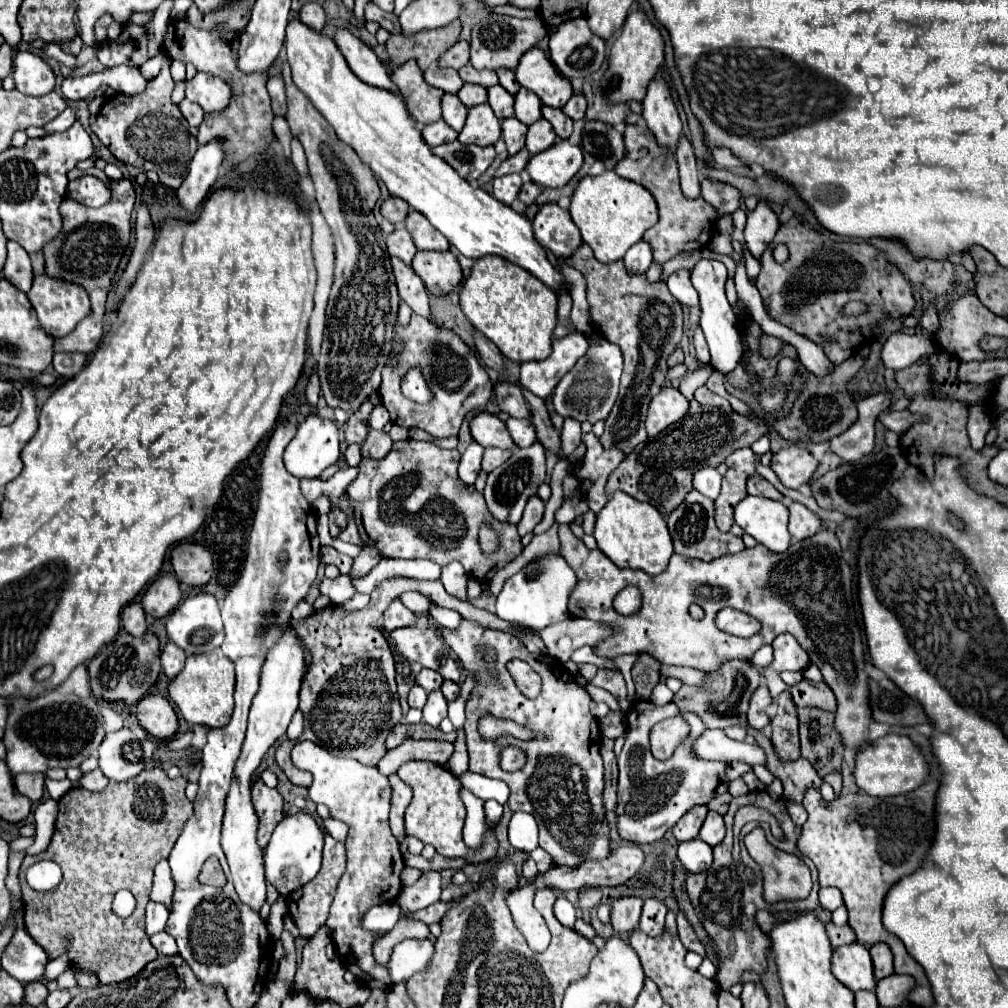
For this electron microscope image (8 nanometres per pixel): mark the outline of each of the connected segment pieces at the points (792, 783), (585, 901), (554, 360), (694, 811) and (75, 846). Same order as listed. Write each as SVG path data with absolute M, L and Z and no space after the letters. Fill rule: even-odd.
M753 730L753 736L755 736L757 744L767 752L767 768L783 782L783 796L785 798L795 800L795 802L803 802L807 788L819 788L821 786L821 778L817 776L815 768L805 758L799 758L797 762L781 764L775 756L771 740L765 738L757 730Z
M600 889L585 890L580 894L580 907L583 911L583 919L586 922L591 922L589 911L600 903L601 897L602 893Z
M575 330L567 336L553 340L553 354L545 360L529 360L521 364L519 384L531 390L535 396L547 398L559 380L577 364L581 356L585 356L589 344L583 332Z
M691 808L691 812L687 812L687 816L683 816L677 826L673 828L673 836L679 840L679 842L685 842L685 840L693 840L697 838L699 834L699 828L703 824L703 820L707 818L707 808Z
M153 768L153 770L143 770L143 780L131 778L127 782L109 782L109 786L103 792L71 788L59 800L57 826L49 848L37 856L27 856L19 872L19 884L25 902L25 928L31 934L31 938L49 954L49 958L57 958L67 950L63 936L71 934L73 936L73 946L69 948L71 964L77 964L79 968L95 970L99 974L101 984L127 980L135 976L147 962L157 958L157 952L145 932L145 906L151 894L155 864L169 856L185 822L193 814L193 804L185 796L185 786L187 780L183 776L169 780L165 770ZM39 860L53 860L61 866L63 880L57 888L47 892L37 892L27 886L25 870ZM121 888L127 888L137 898L137 910L125 922L117 918L111 910L113 896Z

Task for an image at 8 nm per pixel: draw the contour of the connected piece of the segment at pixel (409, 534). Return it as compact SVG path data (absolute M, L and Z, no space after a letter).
M405 440L399 442L391 448L391 452L383 460L361 460L359 462L359 476L349 484L347 494L351 496L355 514L357 514L357 524L361 538L365 542L373 542L375 548L387 556L387 558L425 558L431 562L437 562L439 566L447 566L449 562L457 560L463 564L467 574L489 582L493 574L505 564L509 564L513 558L517 558L523 552L521 536L517 534L517 528L497 528L503 536L501 548L485 556L479 550L479 538L477 530L481 522L489 522L489 512L487 504L481 492L475 490L475 486L467 486L459 480L457 476L457 466L459 466L461 454L457 450L443 450L431 442L415 442L415 440Z

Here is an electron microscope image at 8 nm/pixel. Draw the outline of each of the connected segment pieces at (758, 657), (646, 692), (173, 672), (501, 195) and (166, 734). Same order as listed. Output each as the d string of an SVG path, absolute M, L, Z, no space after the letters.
M763 646L763 648L759 648L755 652L751 664L755 664L755 666L767 666L767 664L771 664L771 656L773 656L773 648L771 646Z
M645 652L637 656L637 662L633 666L633 680L635 688L641 700L649 700L655 684L659 682L659 660L647 656Z
M167 642L163 652L161 652L161 670L169 676L169 678L175 678L179 674L179 670L183 668L185 664L185 658L187 654L183 650L179 650L177 644L171 644Z
M507 174L493 180L493 196L501 200L503 204L511 204L521 190L521 176L519 174Z
M149 694L143 700L137 702L137 718L139 724L155 738L155 740L167 740L171 738L177 728L177 714L167 698L161 694Z

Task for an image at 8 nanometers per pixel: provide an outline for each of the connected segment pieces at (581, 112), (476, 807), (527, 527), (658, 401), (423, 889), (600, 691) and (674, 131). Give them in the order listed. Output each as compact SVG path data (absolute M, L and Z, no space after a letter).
M573 96L565 106L563 106L563 112L573 118L573 120L583 120L585 118L585 110L587 110L587 100L585 96Z
M461 790L461 798L465 802L467 808L467 820L465 820L465 828L463 828L463 840L467 844L467 848L471 850L479 850L485 842L485 832L489 830L485 814L483 814L483 800L479 800L475 794L471 794L469 790Z
M531 496L529 502L527 502L527 508L525 508L525 512L523 512L523 518L521 518L521 522L517 524L519 534L525 536L527 532L531 532L541 518L543 518L543 500L541 500L539 496Z
M663 386L661 392L651 400L647 410L645 428L649 436L663 432L673 422L681 420L689 412L687 398L673 386Z
M437 870L423 872L421 880L413 886L405 886L399 894L401 908L407 910L419 910L427 908L429 904L435 904L441 898L441 874Z
M587 684L585 686L585 689L587 690L587 692L589 692L591 699L594 702L604 702L609 706L612 711L621 712L618 700L607 690L603 688L598 688L591 684Z
M655 78L643 100L643 118L661 146L675 148L681 136L681 120L671 96L671 88L663 78Z

